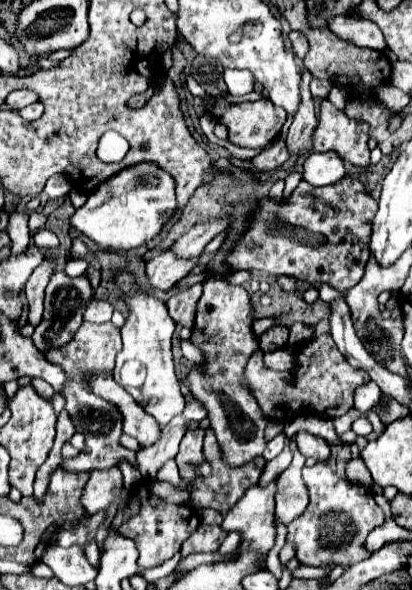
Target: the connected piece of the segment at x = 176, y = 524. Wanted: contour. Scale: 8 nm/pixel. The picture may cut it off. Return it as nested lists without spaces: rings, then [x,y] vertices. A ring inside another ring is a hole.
[[[147,483],[139,485],[133,491],[133,497],[137,497],[141,501],[141,511],[135,517],[131,517],[127,523],[123,523],[119,527],[119,533],[131,537],[137,543],[137,549],[139,549],[138,566],[143,569],[153,568],[172,558],[179,551],[181,543],[201,525],[201,519],[195,517],[197,511],[187,505],[169,505],[169,503],[161,501],[159,497],[155,497],[149,491]]]

